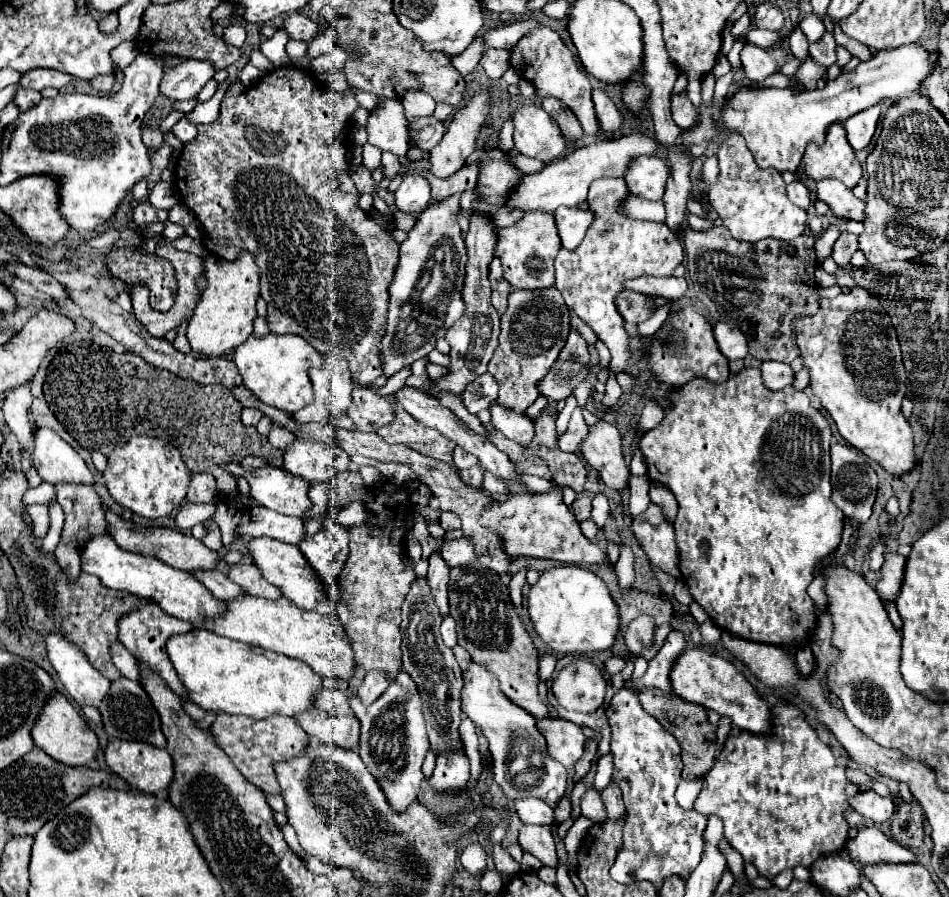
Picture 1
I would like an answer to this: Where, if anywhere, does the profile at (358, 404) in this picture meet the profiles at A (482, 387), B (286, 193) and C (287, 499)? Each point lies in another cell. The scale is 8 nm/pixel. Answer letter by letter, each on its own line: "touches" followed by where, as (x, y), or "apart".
A: apart
B: touches (362, 387)
C: apart

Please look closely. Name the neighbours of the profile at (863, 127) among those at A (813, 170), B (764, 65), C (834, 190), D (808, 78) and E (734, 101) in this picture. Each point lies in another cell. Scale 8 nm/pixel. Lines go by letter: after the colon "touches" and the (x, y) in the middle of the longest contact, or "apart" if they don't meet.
A: touches (847, 139)
B: apart
C: apart
D: apart
E: touches (861, 112)

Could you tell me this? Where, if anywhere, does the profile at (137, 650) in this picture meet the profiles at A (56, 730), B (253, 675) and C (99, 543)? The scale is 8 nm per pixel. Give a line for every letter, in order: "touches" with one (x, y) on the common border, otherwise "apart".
A: apart
B: touches (172, 662)
C: touches (173, 615)

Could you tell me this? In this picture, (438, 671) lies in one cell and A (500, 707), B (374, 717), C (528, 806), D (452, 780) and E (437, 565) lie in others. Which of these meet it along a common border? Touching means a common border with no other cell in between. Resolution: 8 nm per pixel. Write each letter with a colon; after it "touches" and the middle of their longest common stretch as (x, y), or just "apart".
A: touches (460, 693)
B: touches (421, 704)
C: apart
D: touches (451, 749)
E: touches (432, 595)

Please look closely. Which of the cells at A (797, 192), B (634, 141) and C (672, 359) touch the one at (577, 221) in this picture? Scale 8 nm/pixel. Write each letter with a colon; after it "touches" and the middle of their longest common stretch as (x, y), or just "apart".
A: apart
B: touches (566, 206)
C: apart

